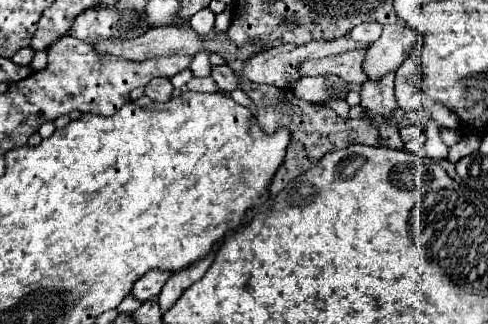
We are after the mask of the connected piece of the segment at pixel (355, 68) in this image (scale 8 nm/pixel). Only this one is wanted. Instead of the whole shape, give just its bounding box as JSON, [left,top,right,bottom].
[298,51,368,85]

